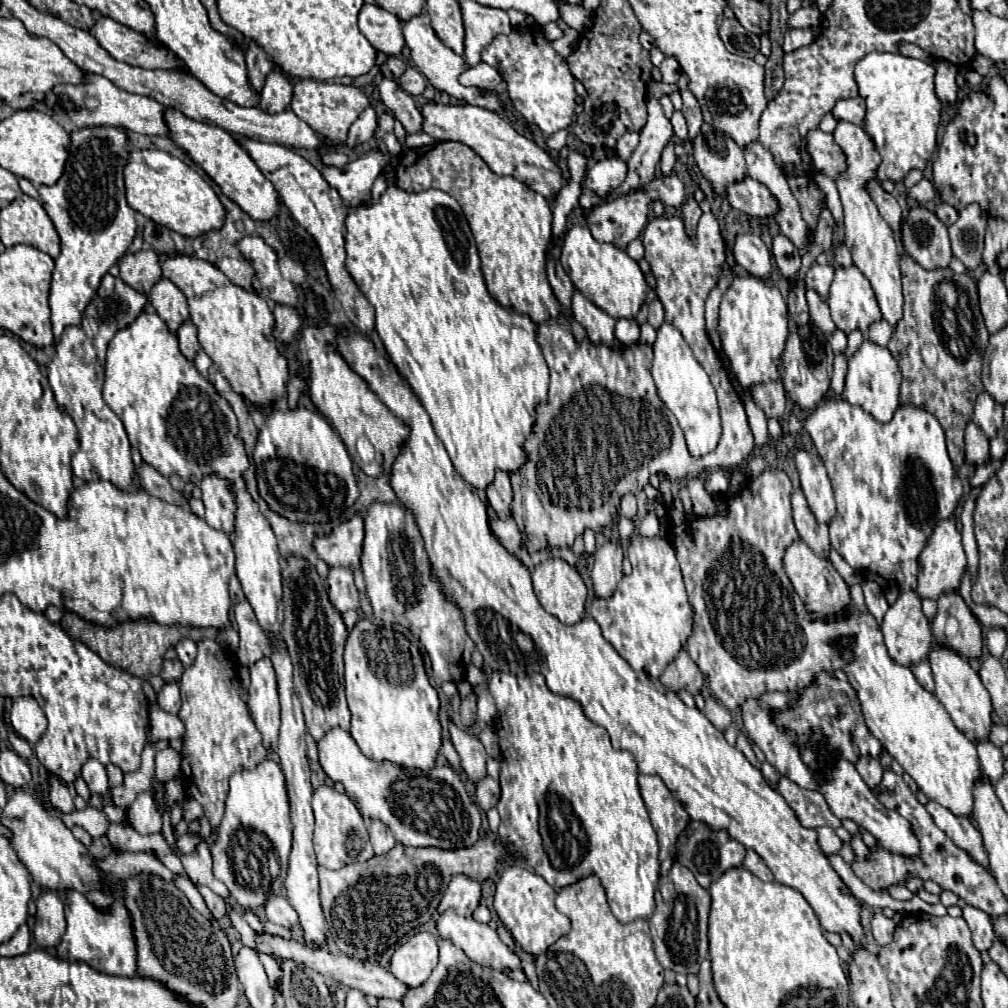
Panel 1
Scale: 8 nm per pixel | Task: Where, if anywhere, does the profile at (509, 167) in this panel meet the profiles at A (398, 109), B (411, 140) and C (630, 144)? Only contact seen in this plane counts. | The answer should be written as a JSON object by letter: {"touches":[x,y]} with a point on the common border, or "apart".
{"A":{"touches":[421,118]},"B":{"touches":[429,135]},"C":"apart"}

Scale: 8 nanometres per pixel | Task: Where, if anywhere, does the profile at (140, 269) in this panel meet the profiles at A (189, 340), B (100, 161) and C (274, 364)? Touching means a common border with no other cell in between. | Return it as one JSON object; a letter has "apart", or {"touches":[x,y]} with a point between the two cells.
{"A":"apart","B":{"touches":[119,257]},"C":{"touches":[161,267]}}

